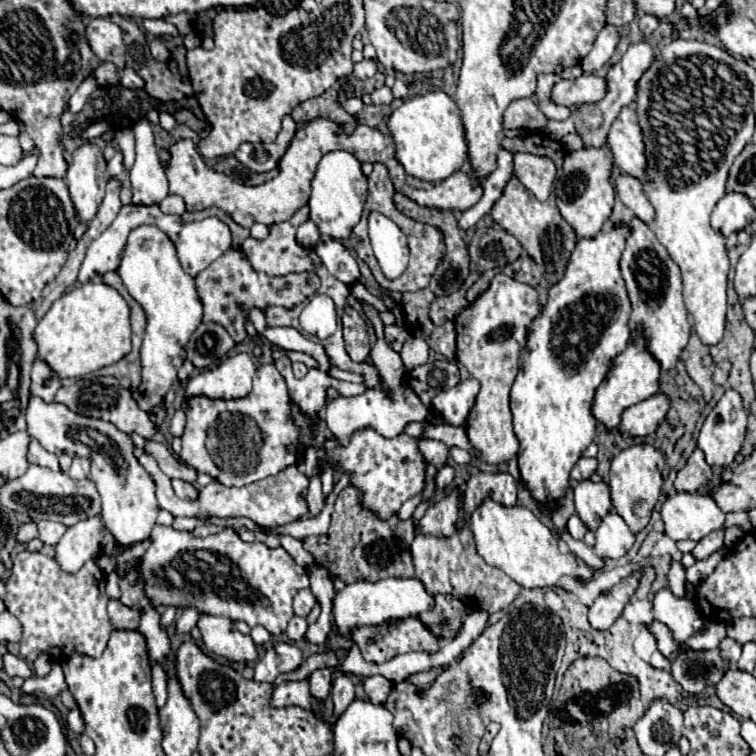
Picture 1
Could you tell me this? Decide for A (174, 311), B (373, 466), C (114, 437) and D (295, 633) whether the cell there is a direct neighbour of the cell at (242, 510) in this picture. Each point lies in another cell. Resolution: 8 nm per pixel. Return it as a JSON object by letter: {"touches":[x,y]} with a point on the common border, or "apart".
{"A":"apart","B":{"touches":[303,473]},"C":{"touches":[153,482]},"D":"apart"}

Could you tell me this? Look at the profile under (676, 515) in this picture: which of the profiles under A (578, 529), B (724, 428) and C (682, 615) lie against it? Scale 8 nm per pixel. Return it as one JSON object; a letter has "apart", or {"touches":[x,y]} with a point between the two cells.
{"A":"apart","B":"apart","C":"apart"}

